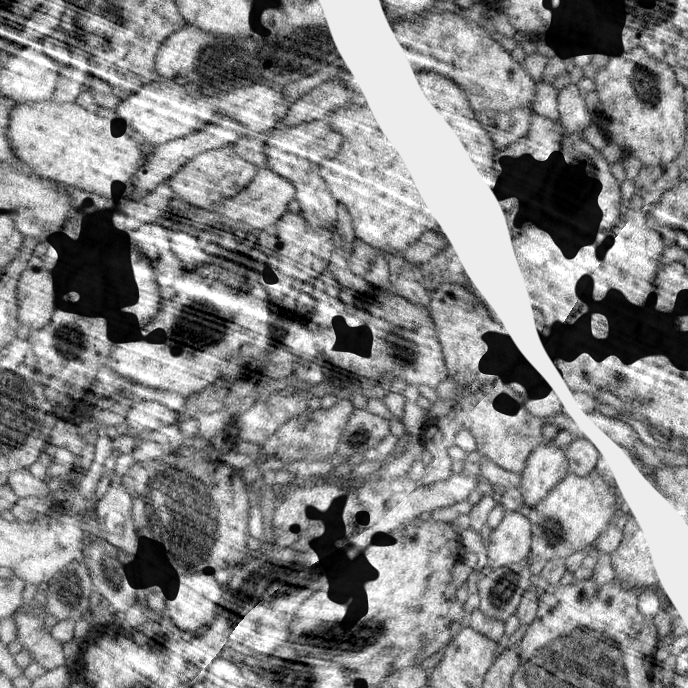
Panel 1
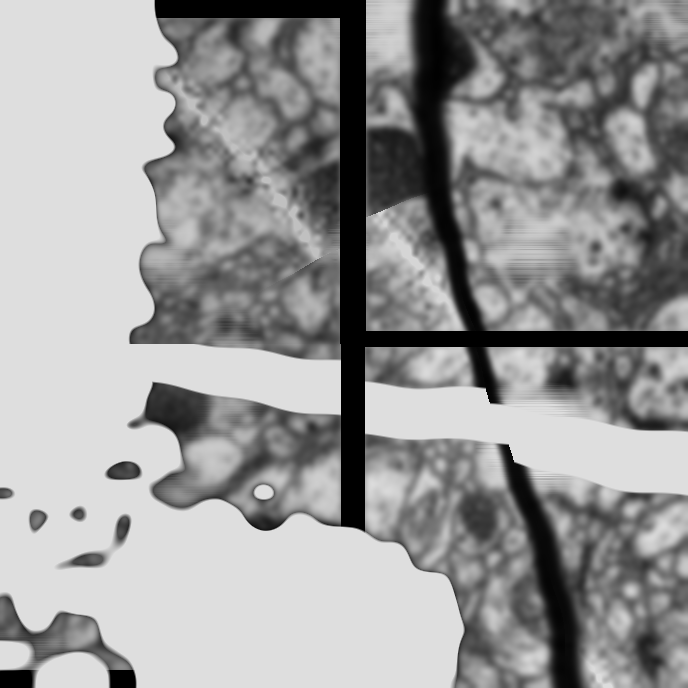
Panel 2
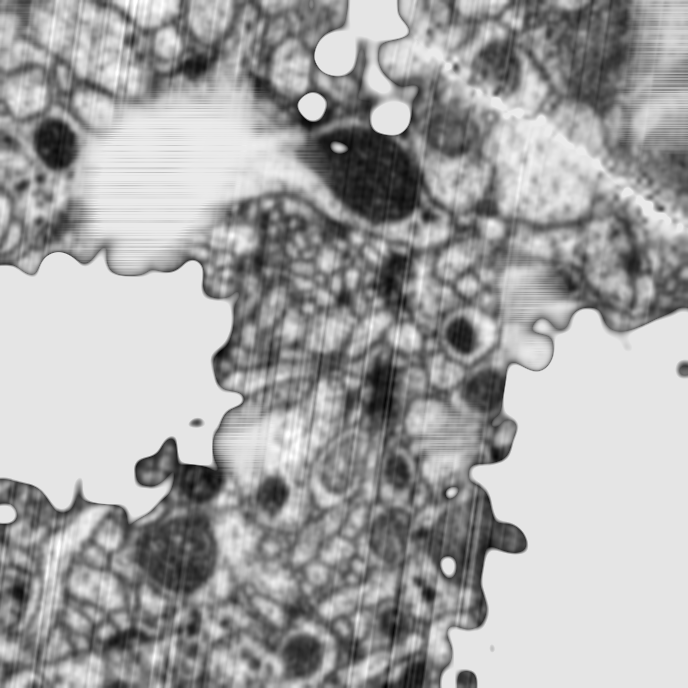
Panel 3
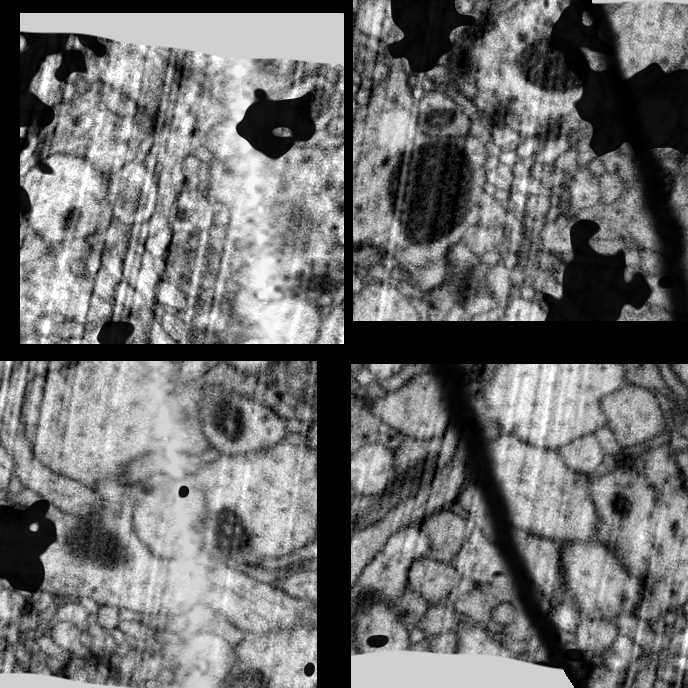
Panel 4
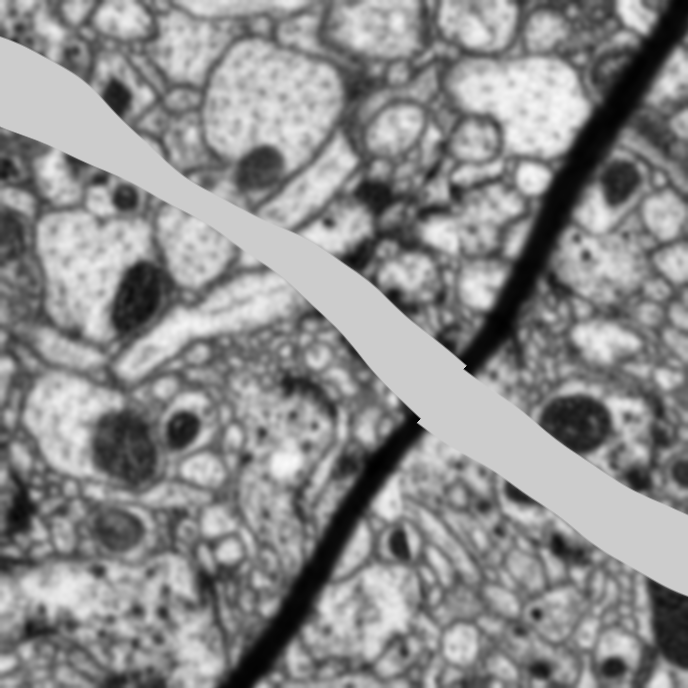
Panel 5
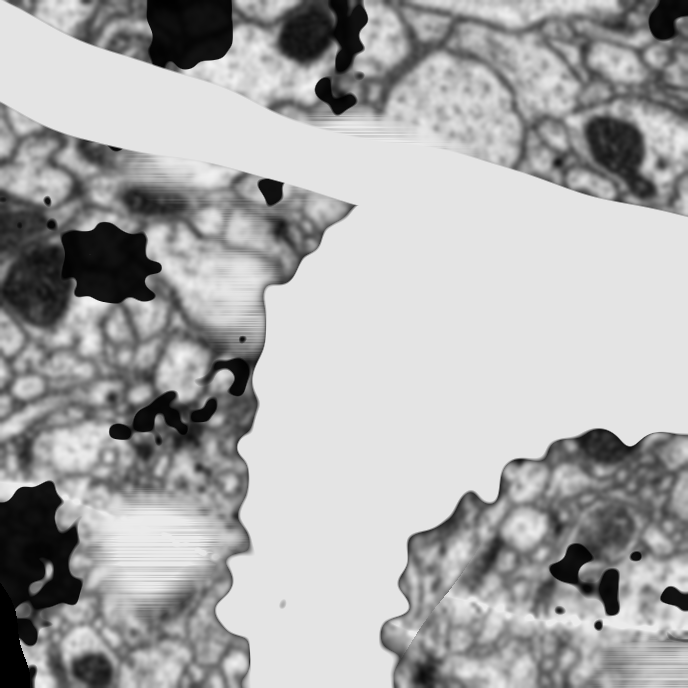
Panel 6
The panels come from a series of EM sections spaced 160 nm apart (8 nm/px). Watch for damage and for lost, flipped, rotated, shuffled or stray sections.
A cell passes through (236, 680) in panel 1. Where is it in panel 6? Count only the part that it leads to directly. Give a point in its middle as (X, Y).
(238, 671)

